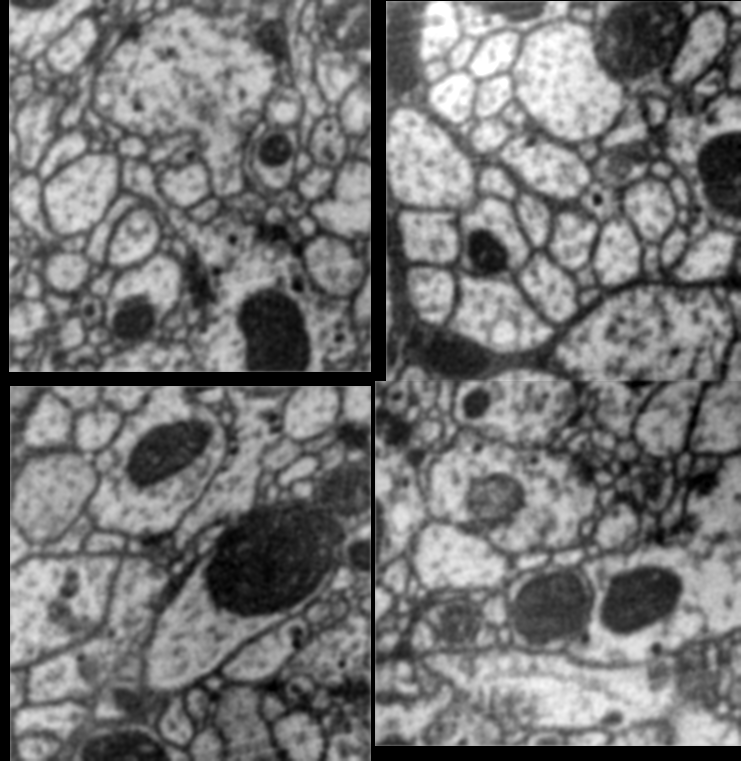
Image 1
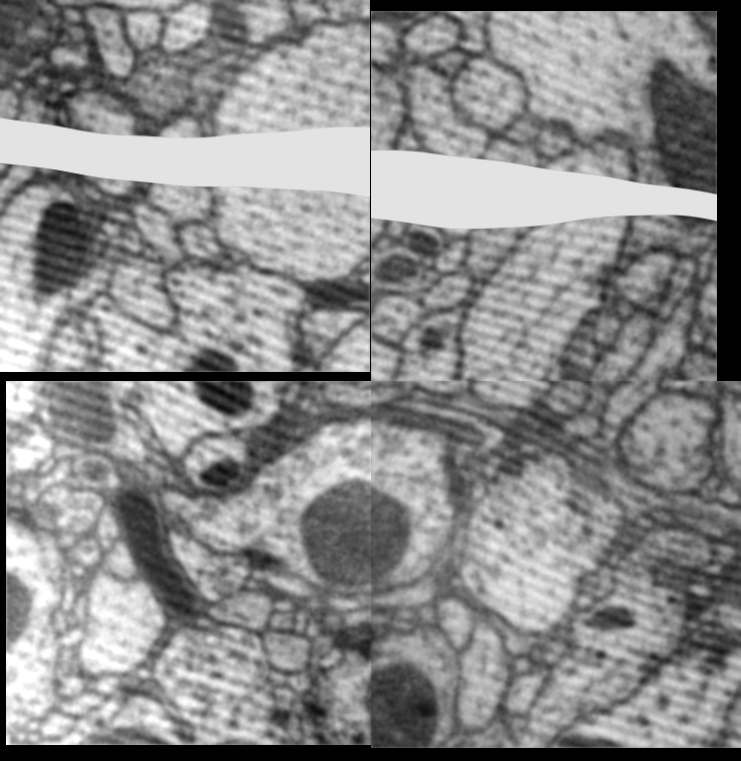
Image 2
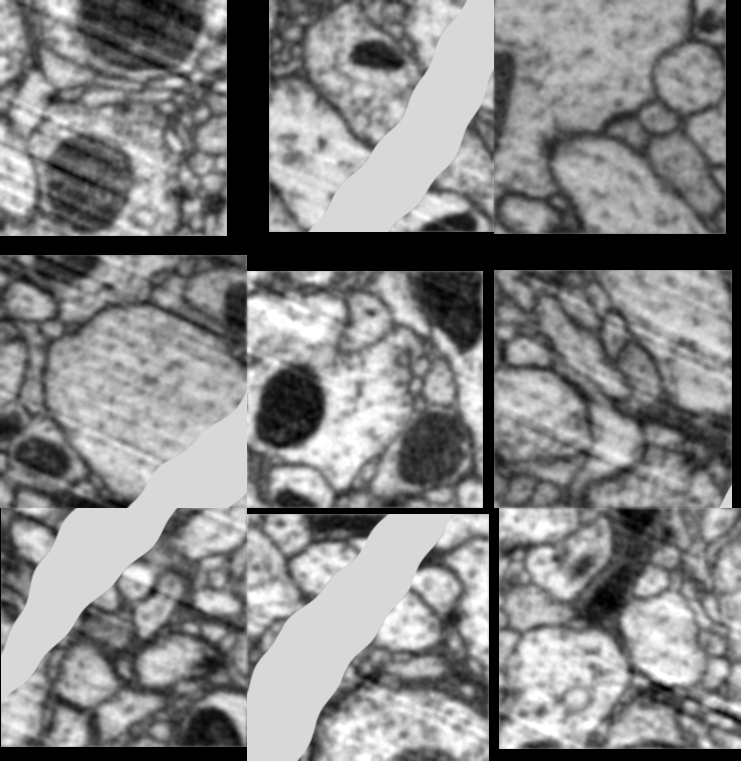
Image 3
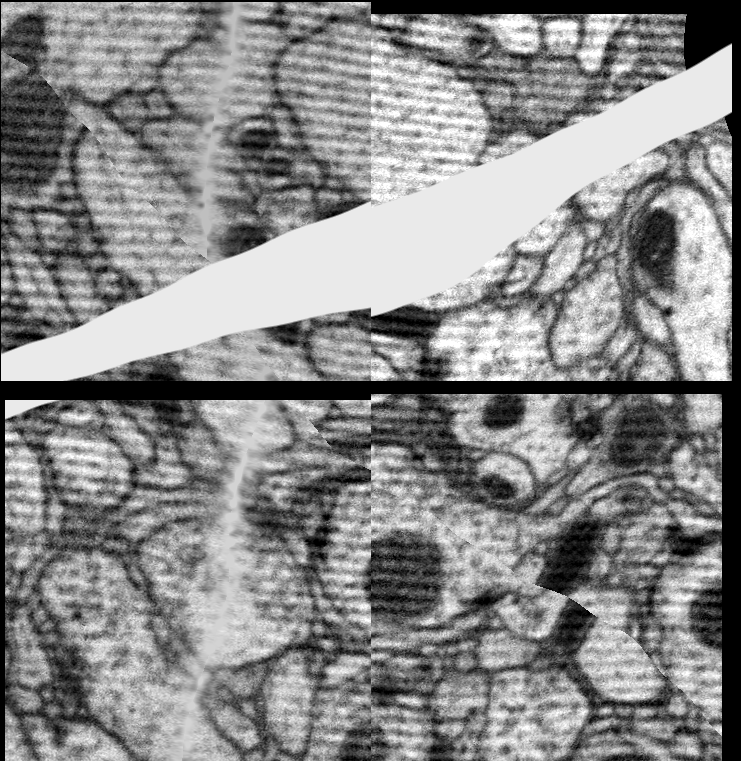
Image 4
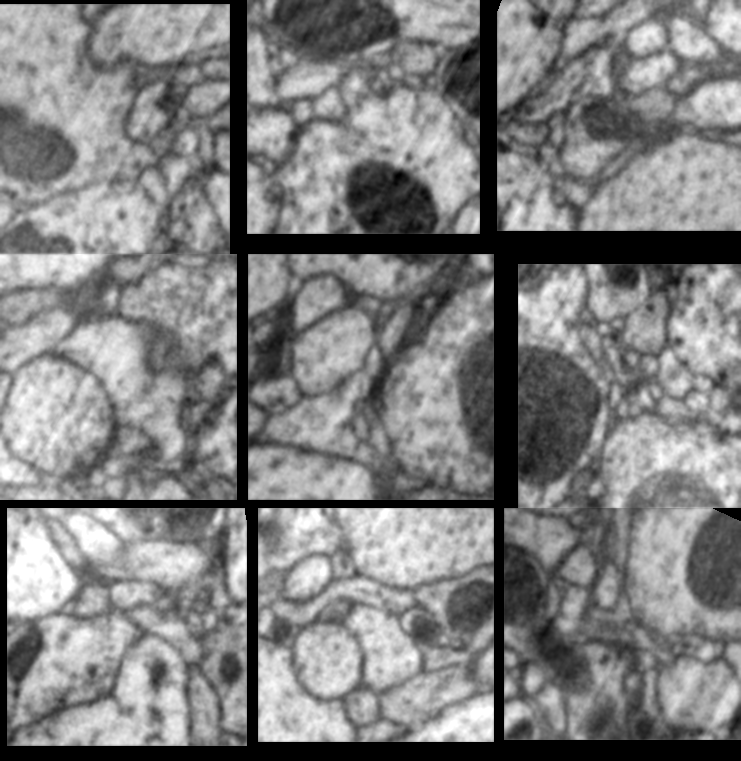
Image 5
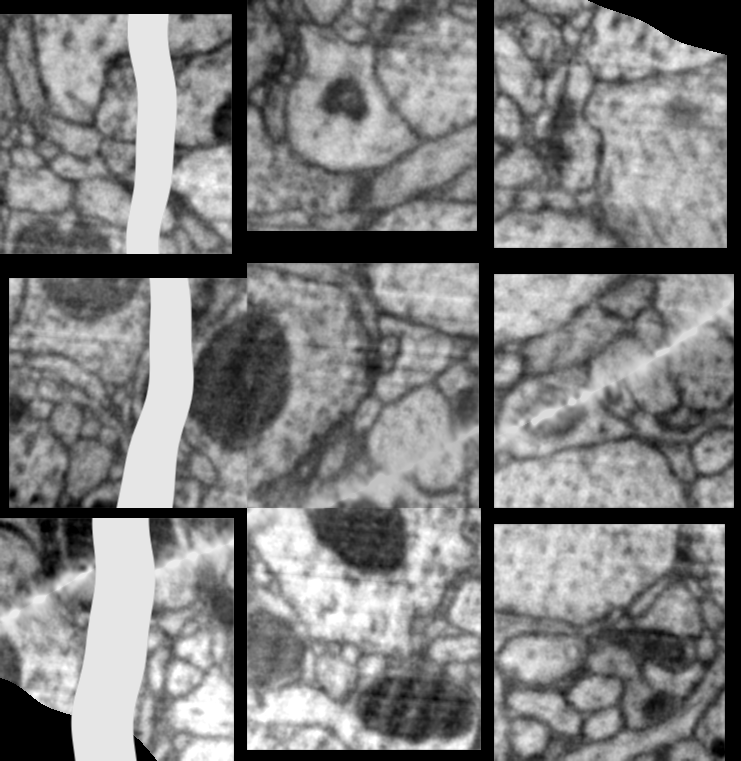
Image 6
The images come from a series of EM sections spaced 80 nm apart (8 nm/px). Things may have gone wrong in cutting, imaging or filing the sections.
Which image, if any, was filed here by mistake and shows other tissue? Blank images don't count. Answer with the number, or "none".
1

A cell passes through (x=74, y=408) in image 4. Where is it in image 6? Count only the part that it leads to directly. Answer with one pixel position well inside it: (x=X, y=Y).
(x=504, y=124)

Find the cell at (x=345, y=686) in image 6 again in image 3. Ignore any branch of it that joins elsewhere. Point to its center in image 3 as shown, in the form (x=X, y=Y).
(x=439, y=388)

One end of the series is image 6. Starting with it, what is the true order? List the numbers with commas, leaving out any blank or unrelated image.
6, 5, 3, 2, 4

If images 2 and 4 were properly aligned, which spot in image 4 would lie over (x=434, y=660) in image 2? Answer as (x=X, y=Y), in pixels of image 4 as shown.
(x=337, y=703)

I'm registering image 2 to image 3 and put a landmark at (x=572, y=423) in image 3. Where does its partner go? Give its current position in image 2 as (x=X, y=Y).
(x=630, y=448)

